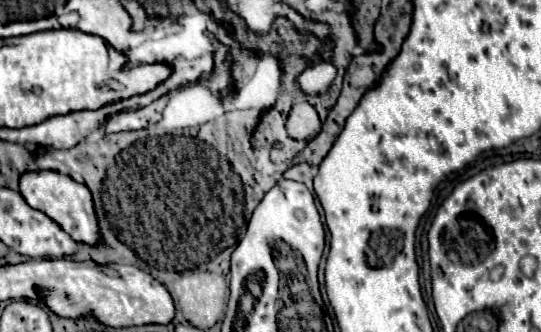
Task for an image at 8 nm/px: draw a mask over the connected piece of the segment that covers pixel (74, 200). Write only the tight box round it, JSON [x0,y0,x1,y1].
[20,170,100,244]

